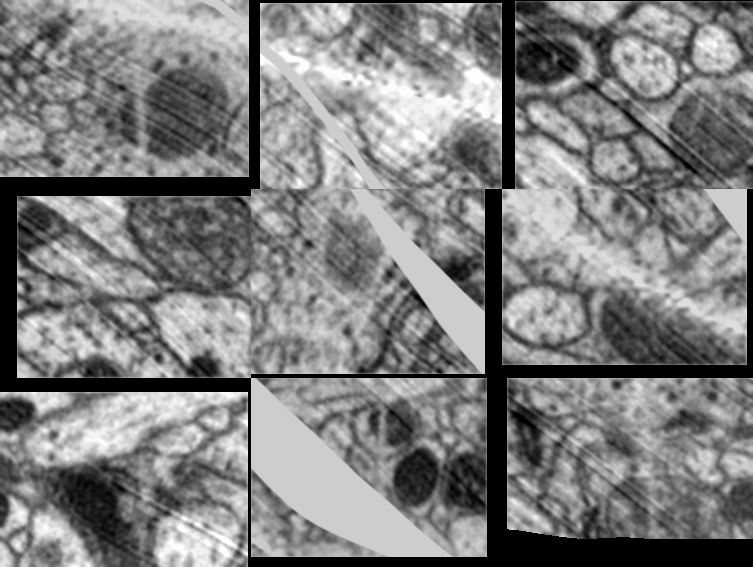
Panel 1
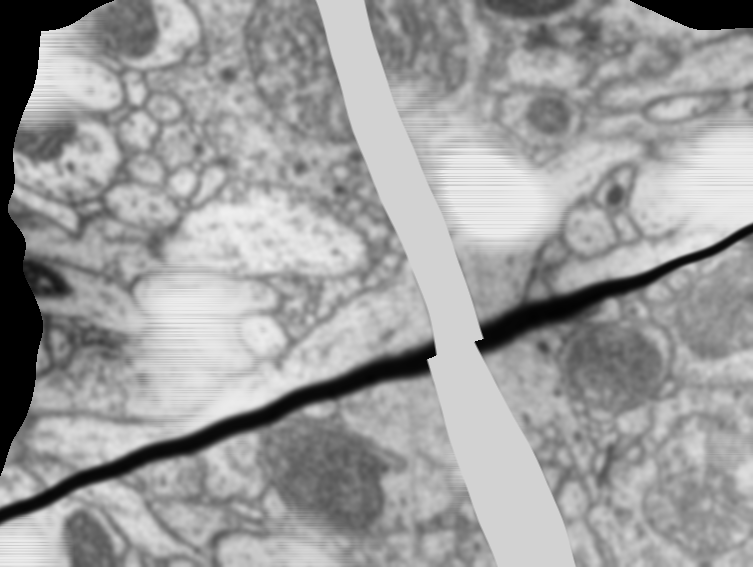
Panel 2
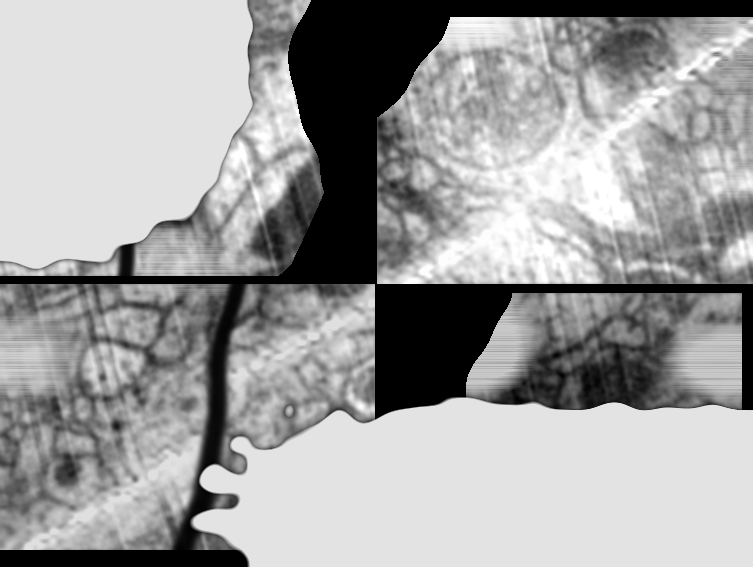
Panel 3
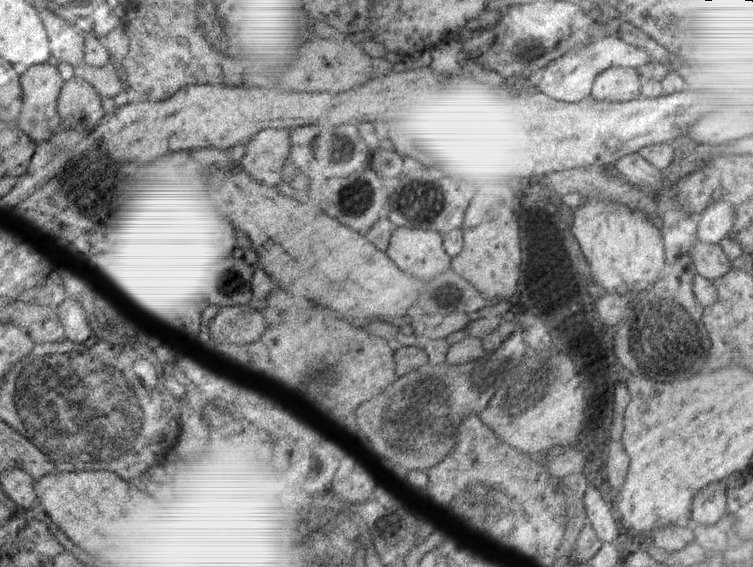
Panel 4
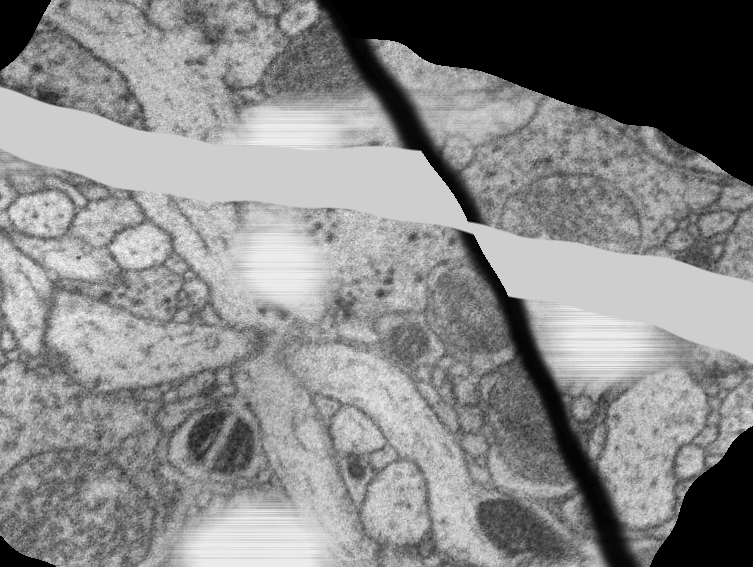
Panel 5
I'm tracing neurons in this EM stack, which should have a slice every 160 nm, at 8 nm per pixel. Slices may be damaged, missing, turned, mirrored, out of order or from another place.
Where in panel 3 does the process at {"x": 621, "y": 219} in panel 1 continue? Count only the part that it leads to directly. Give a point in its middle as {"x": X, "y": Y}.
{"x": 341, "y": 350}

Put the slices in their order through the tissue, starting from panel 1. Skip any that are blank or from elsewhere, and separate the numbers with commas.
1, 4, 3, 5, 2

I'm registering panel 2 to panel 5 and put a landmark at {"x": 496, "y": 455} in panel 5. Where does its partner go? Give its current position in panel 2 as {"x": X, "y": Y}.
{"x": 711, "y": 270}

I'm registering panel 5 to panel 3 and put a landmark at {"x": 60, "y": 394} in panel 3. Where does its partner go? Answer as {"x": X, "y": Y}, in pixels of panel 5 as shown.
{"x": 185, "y": 240}

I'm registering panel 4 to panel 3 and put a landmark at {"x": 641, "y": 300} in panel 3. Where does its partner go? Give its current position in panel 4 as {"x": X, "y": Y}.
{"x": 122, "y": 468}

